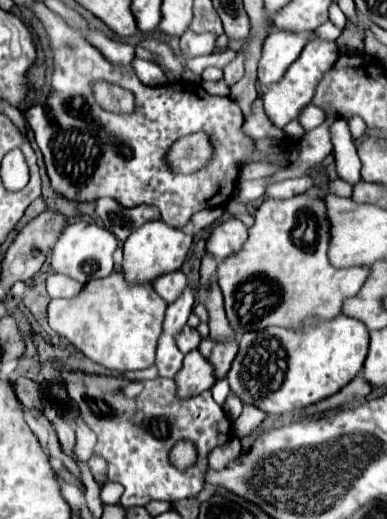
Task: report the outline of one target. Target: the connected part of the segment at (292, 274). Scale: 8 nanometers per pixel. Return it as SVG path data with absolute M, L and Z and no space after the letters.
M314 189L308 191L308 193L304 193L304 195L290 197L290 199L286 199L286 201L276 201L276 199L264 201L264 203L260 205L260 209L256 211L254 217L256 217L256 223L248 229L250 237L248 237L248 241L244 243L244 247L242 247L238 253L232 253L230 257L226 257L224 261L218 263L218 283L220 283L220 289L222 289L222 293L224 293L224 301L226 301L226 309L228 309L228 313L230 313L230 325L232 325L232 329L234 329L238 335L242 335L244 331L260 331L260 329L266 329L266 327L272 327L272 325L286 327L286 329L300 329L308 317L316 317L318 321L330 321L330 319L334 319L336 315L340 315L340 307L342 307L344 299L354 297L354 295L360 291L360 287L364 285L364 281L366 281L366 277L368 277L368 267L336 269L336 267L330 265L328 255L326 255L326 253L328 253L328 243L330 243L330 231L328 231L328 229L330 229L330 223L328 223L328 219L326 219L326 205L324 205L322 199L316 199Z

